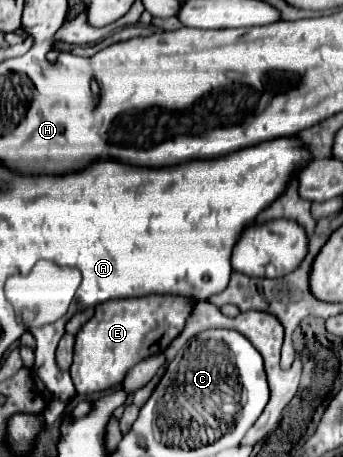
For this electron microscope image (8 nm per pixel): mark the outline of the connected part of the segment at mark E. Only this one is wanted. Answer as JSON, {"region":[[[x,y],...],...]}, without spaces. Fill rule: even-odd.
{"region":[[[143,297],[143,299],[125,299],[125,301],[105,301],[105,305],[97,305],[93,319],[89,319],[75,337],[71,379],[75,383],[77,393],[95,393],[109,389],[121,383],[125,373],[143,357],[165,351],[167,345],[183,331],[185,317],[189,317],[191,309],[193,305],[189,305],[189,301],[181,301],[181,297]]]}

